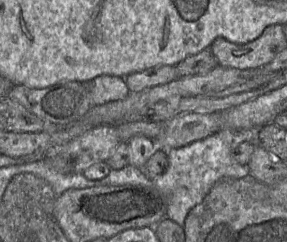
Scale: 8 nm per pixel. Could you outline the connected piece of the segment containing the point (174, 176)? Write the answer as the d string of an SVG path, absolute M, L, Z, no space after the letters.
M260 128L221 129L204 139L188 145L167 149L166 170L152 180L153 186L166 201L166 217L180 226L192 208L201 203L212 187L223 178L240 179L249 175L248 165L241 165L232 157L232 151L242 142L256 142Z

